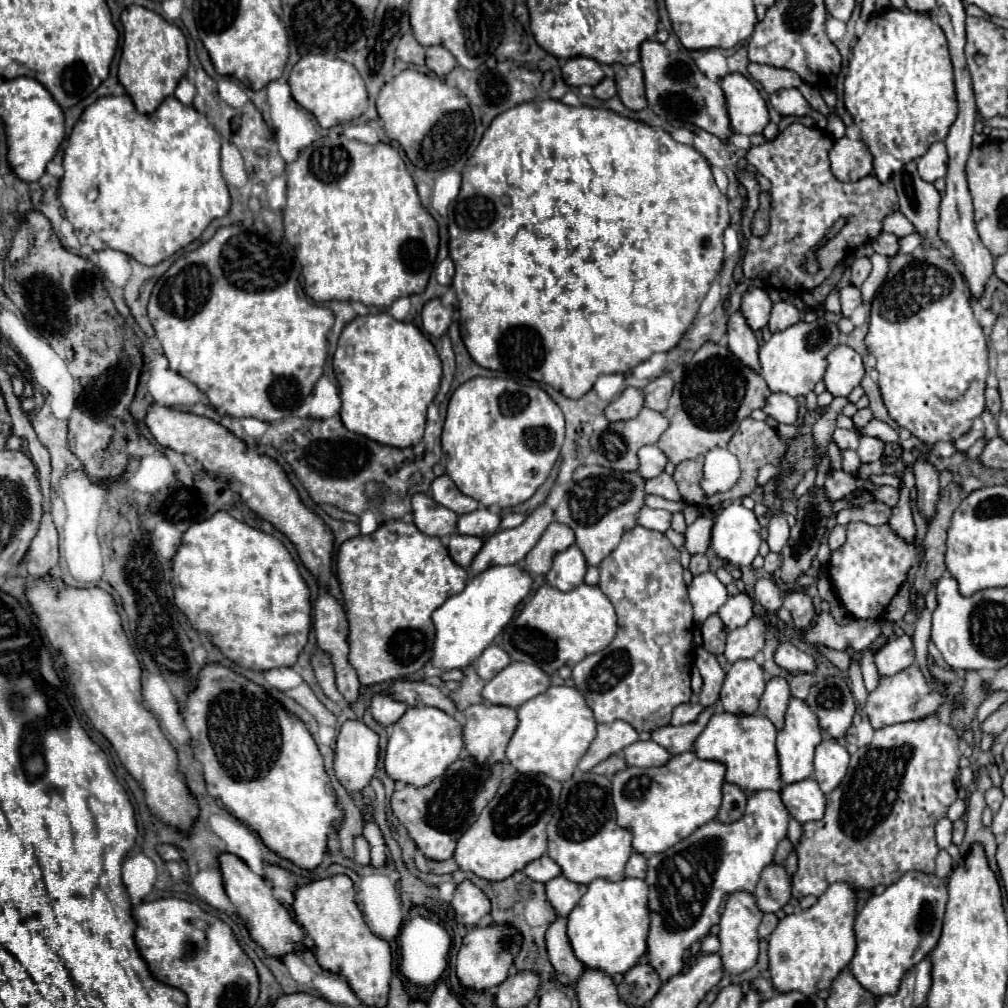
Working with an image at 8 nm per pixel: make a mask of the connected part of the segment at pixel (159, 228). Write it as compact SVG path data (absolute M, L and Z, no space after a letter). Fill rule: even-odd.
M128 95L100 97L96 103L92 103L90 107L86 107L86 111L82 113L82 117L74 125L74 129L72 129L72 133L68 137L68 145L64 149L64 163L62 163L62 167L64 167L64 175L60 179L60 203L62 203L66 219L74 225L74 233L80 239L80 245L88 245L94 251L116 249L116 251L122 251L128 257L136 259L142 265L158 265L166 257L174 255L178 249L182 249L188 243L196 241L212 219L224 217L228 213L228 209L230 209L228 185L226 185L226 181L224 181L224 177L220 173L220 135L214 131L214 127L210 125L210 121L204 115L200 115L194 107L182 105L176 97L168 97L150 115L138 113L134 109L134 103L132 103L132 99Z

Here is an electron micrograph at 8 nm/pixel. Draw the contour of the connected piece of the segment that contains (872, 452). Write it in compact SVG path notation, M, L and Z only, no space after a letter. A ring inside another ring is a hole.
M862 435L856 453L860 455L862 463L878 461L878 459L882 459L882 455L884 455L884 443L882 443L880 439L874 439L874 437L868 437L868 435Z

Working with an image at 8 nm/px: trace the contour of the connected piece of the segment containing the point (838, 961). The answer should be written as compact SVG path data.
M834 883L822 897L818 897L816 905L780 919L776 931L768 939L770 981L774 989L780 993L800 991L806 995L816 995L822 989L830 989L832 981L854 957L854 917L854 889L846 883Z

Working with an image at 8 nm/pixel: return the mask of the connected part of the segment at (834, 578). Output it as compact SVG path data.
M848 523L846 531L846 543L840 549L832 551L828 565L830 583L850 617L876 621L884 619L882 613L906 581L908 569L922 561L924 549L916 549L912 543L904 543L892 533L890 525L874 527L868 523Z

